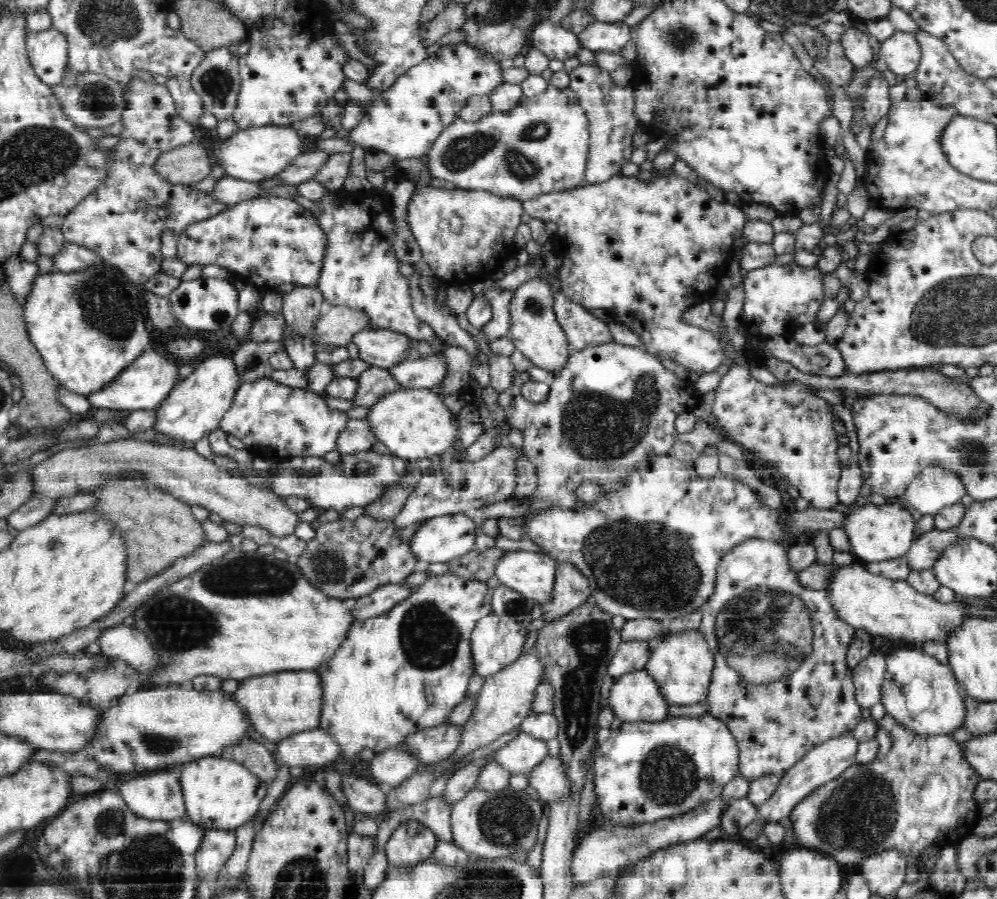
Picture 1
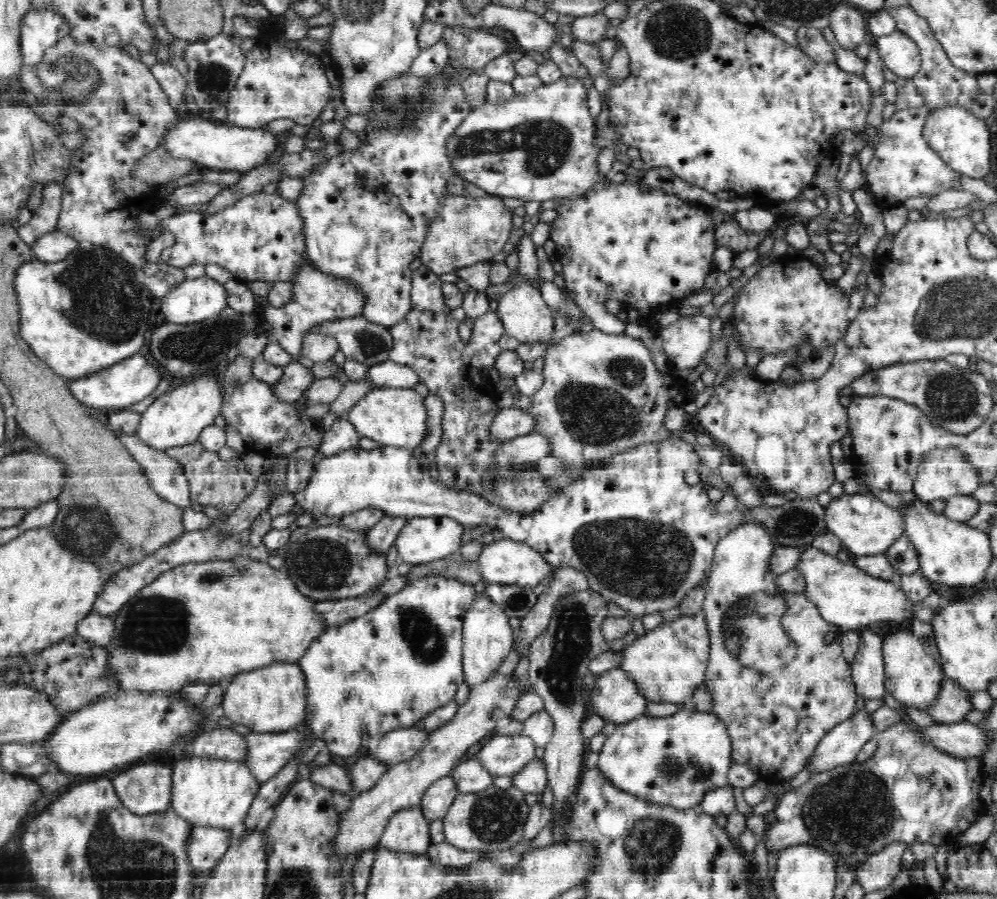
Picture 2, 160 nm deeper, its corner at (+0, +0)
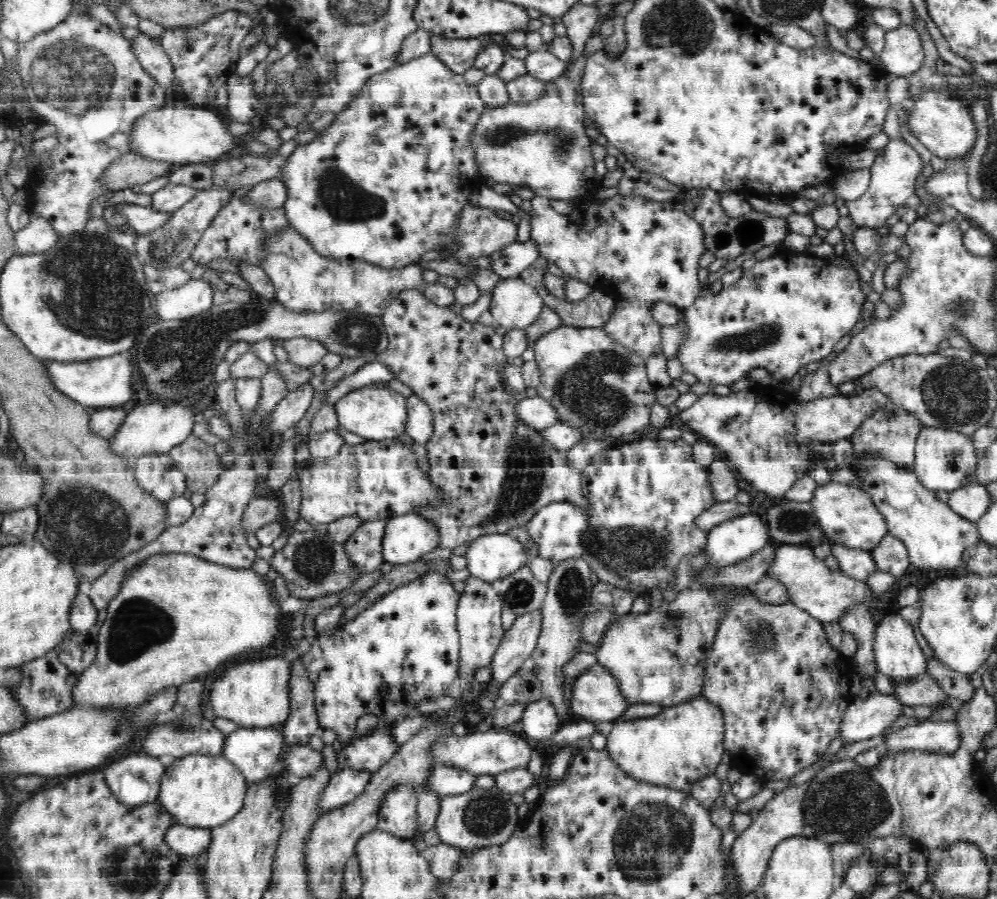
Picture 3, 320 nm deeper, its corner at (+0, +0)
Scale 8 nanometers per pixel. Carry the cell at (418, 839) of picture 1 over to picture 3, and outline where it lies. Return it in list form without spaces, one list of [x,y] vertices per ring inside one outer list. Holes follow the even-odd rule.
[[[398,786],[383,801],[383,807],[378,812],[377,829],[386,832],[387,835],[394,836],[396,839],[414,841],[419,832],[418,825],[418,791],[410,791],[407,786]]]

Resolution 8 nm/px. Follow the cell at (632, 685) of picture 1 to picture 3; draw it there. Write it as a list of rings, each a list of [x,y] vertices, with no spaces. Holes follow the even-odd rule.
[[[594,663],[590,668],[583,670],[574,682],[569,711],[571,715],[580,716],[582,720],[594,723],[615,722],[624,716],[630,704],[628,697],[620,688],[620,681],[612,675],[608,668]]]

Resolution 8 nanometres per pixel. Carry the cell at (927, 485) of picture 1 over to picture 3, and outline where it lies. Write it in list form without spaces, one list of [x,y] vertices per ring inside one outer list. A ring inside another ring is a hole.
[[[925,426],[915,444],[913,471],[928,491],[944,490],[951,493],[962,487],[971,486],[970,477],[978,468],[978,456],[971,444],[971,436],[956,431]]]

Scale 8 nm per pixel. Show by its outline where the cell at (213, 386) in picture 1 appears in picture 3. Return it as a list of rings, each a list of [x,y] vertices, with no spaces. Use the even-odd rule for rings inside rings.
[[[152,401],[149,404],[138,405],[126,415],[124,422],[110,438],[110,446],[114,454],[127,458],[136,466],[142,456],[148,454],[168,453],[178,447],[188,438],[194,426],[194,412],[186,406],[178,404],[162,404],[162,401]]]

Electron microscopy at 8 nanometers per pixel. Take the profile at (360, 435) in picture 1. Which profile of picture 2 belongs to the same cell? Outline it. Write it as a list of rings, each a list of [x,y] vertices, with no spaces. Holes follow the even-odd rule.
[[[347,419],[336,421],[324,434],[321,448],[318,448],[324,457],[330,457],[352,448],[359,448],[361,435],[355,426]]]

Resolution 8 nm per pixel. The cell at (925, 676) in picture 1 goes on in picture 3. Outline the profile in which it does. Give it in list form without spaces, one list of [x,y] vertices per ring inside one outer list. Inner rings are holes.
[[[896,611],[885,615],[876,625],[873,651],[877,670],[885,674],[892,684],[911,681],[917,674],[928,672],[928,660],[920,649],[920,639],[915,626],[906,622]]]

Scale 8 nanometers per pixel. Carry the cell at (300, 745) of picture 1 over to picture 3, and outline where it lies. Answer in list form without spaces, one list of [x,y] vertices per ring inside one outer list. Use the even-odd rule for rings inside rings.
[[[240,727],[227,736],[222,755],[240,768],[246,782],[255,784],[273,771],[284,742],[283,733],[274,727]]]

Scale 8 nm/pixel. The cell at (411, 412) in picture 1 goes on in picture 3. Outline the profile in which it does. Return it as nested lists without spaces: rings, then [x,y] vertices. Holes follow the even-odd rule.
[[[369,385],[350,392],[334,403],[334,412],[337,414],[339,428],[373,441],[396,438],[402,434],[407,417],[405,398],[385,385]]]

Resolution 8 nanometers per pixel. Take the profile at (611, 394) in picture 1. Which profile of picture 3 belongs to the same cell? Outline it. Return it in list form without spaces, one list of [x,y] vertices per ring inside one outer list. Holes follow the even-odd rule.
[[[560,326],[540,336],[532,348],[541,372],[537,395],[550,404],[558,422],[579,432],[581,443],[622,434],[634,437],[648,424],[656,386],[648,380],[647,361],[614,342],[604,328]]]

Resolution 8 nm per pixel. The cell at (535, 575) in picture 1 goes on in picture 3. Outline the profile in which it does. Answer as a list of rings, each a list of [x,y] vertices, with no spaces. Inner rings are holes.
[[[507,533],[497,535],[484,535],[470,542],[466,551],[468,574],[491,583],[493,580],[505,579],[506,576],[516,574],[518,570],[528,567],[530,559],[526,555],[525,546]]]

